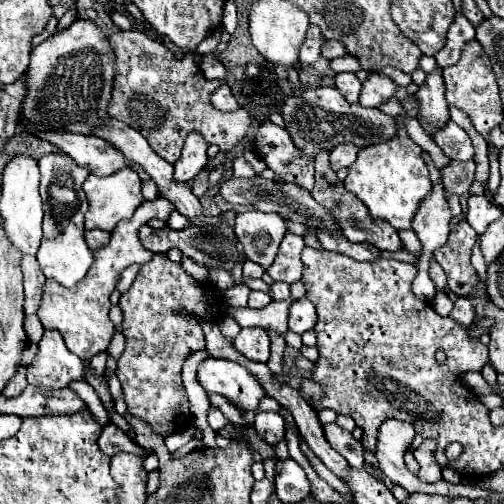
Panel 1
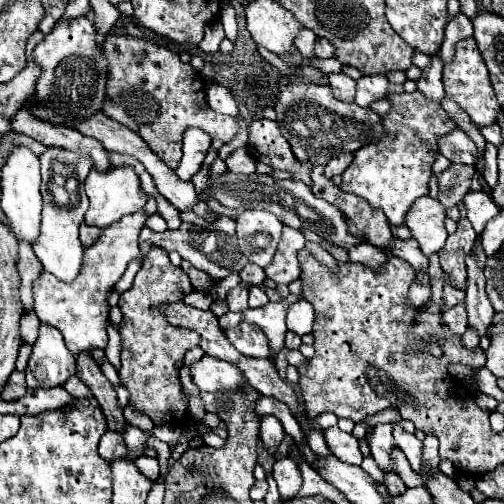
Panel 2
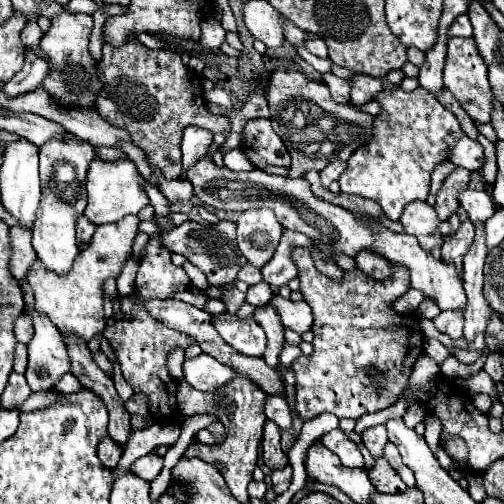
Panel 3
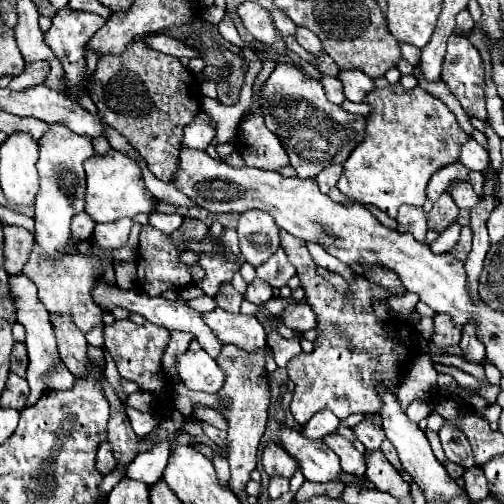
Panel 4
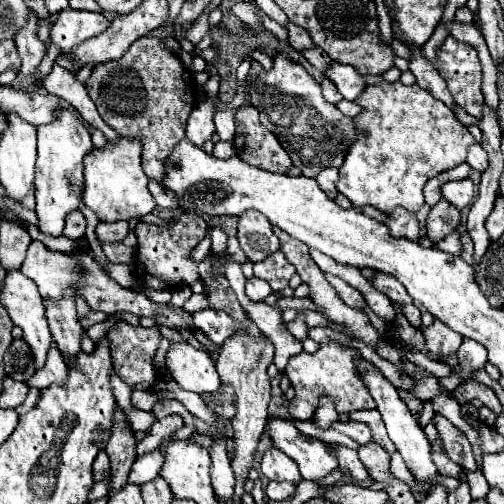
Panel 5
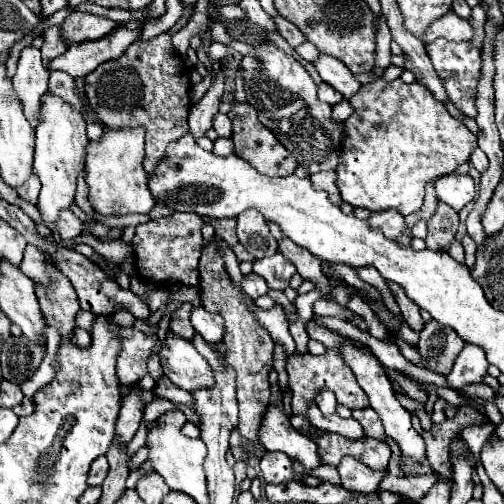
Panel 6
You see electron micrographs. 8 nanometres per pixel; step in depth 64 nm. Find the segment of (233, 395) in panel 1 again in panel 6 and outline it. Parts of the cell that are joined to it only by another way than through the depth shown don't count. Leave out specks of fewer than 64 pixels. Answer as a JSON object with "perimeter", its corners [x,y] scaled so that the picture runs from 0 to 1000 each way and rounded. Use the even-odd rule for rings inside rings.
{"perimeter":[[[333,659],[317,694],[317,722],[329,750],[361,774],[417,770],[425,762],[413,718],[389,698],[381,679]]]}

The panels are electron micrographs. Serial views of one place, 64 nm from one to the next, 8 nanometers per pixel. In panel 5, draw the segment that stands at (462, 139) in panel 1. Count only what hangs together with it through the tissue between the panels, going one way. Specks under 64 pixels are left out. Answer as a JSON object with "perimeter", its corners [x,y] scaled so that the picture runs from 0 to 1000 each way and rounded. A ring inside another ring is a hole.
{"perimeter":[[[940,284],[929,294],[929,313],[925,321],[948,337],[948,341],[960,341],[968,333],[968,308],[964,300],[948,284]]]}

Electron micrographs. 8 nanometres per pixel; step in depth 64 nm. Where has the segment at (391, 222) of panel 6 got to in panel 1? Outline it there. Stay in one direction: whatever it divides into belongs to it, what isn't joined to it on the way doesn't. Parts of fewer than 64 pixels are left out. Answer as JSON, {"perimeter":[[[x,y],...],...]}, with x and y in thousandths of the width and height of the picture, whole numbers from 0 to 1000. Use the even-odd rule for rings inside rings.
{"perimeter":[[[869,357],[861,377],[833,401],[833,413],[825,417],[825,437],[817,437],[817,456],[833,472],[841,512],[857,512],[861,496],[885,484],[893,464],[893,433],[897,425],[881,393],[877,357]]]}

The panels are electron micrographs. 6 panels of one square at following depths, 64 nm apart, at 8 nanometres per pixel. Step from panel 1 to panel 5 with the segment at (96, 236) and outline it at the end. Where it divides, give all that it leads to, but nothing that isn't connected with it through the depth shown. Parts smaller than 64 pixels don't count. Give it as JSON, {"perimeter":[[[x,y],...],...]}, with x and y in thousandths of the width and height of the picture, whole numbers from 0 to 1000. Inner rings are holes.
{"perimeter":[[[155,417],[151,421],[139,421],[135,425],[135,437],[127,444],[127,468],[131,472],[143,472],[143,476],[155,476],[155,472],[167,468],[167,456],[171,456],[167,425],[159,425]]]}

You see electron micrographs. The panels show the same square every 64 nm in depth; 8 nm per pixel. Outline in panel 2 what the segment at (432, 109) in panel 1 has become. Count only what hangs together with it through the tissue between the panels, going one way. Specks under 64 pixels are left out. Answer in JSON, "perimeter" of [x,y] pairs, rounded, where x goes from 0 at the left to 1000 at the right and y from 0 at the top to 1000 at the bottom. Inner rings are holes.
{"perimeter":[[[865,103],[865,111],[853,111],[853,115],[857,115],[857,123],[837,139],[837,151],[825,167],[841,190],[873,202],[881,194],[881,167],[877,167],[877,131],[881,127],[877,127],[869,103]]]}

